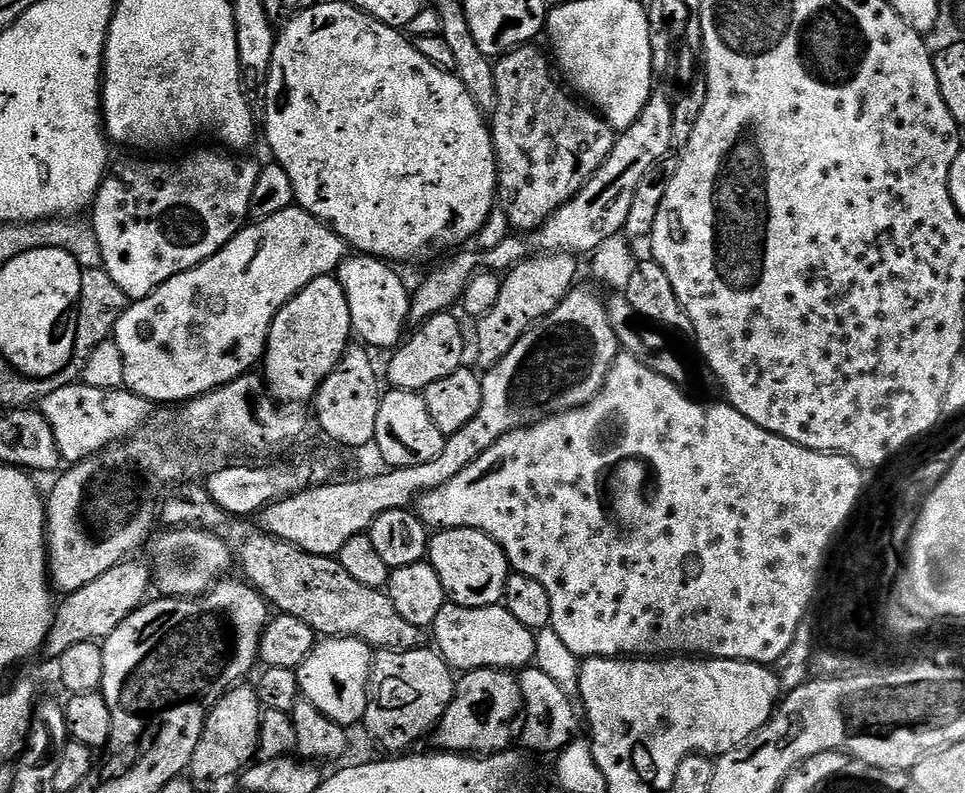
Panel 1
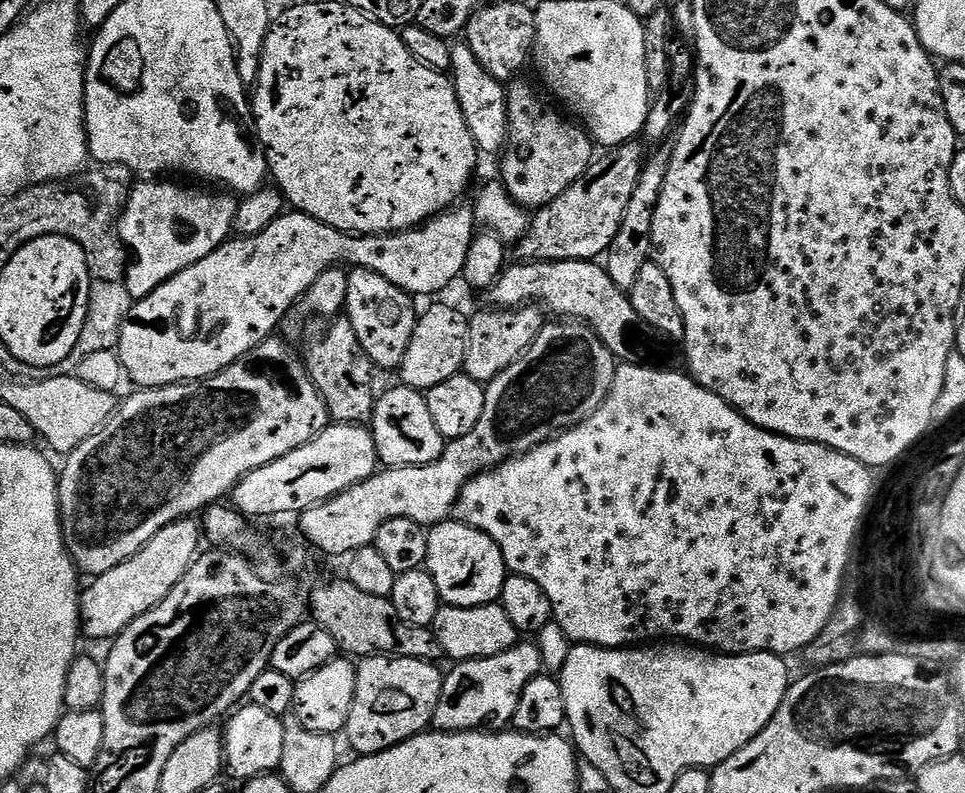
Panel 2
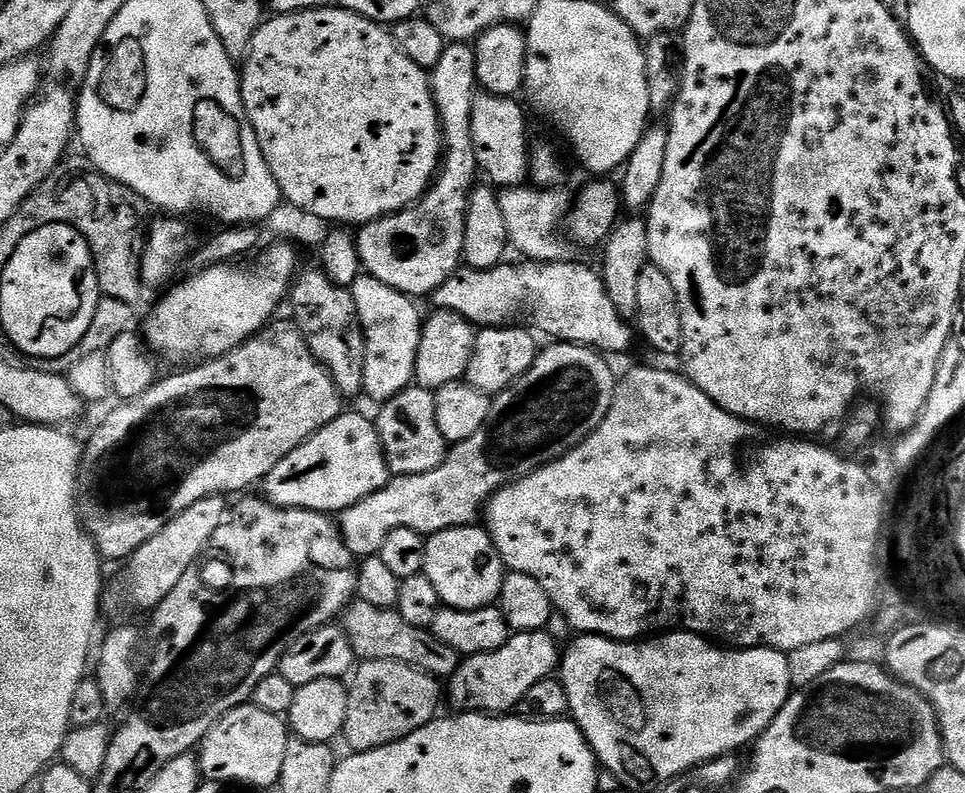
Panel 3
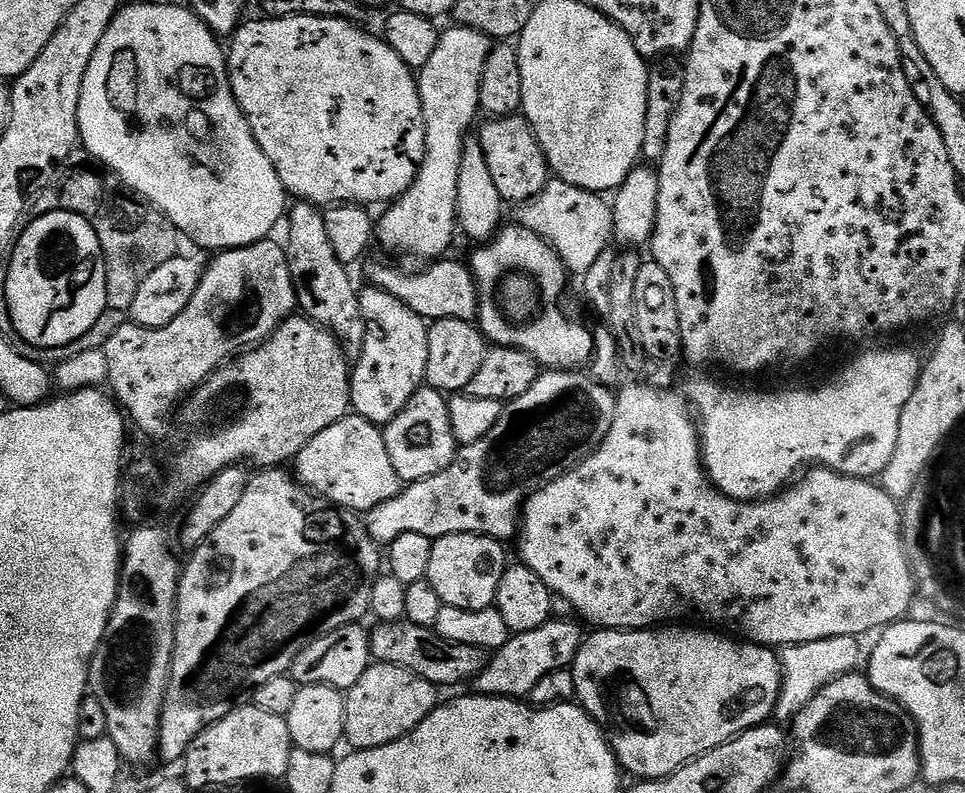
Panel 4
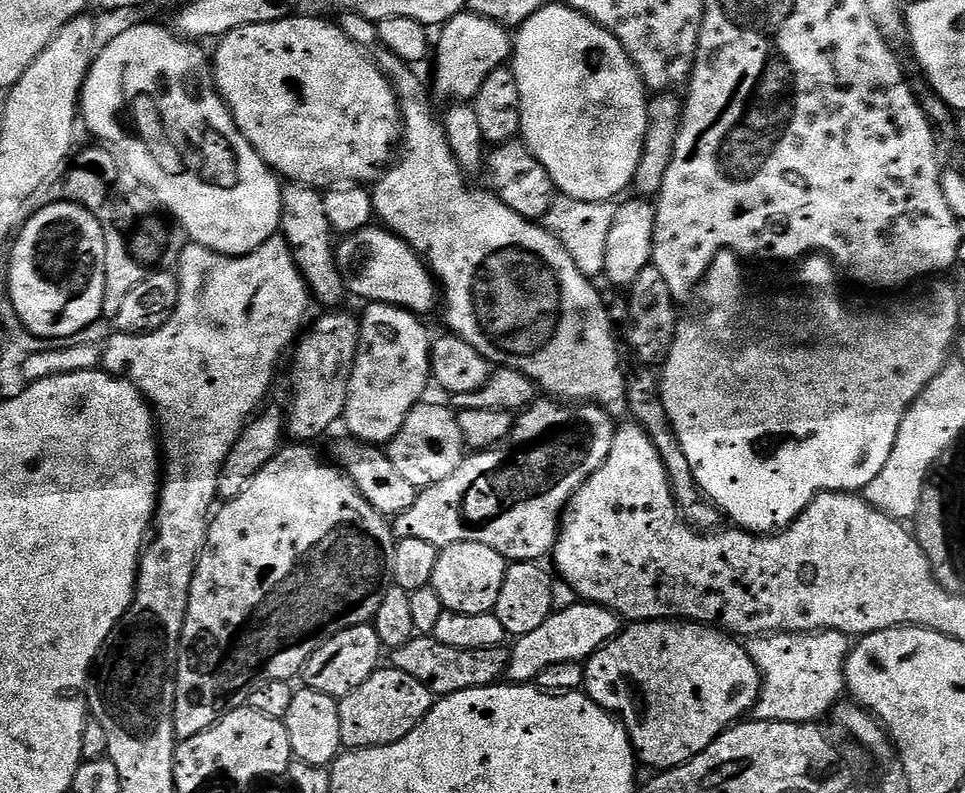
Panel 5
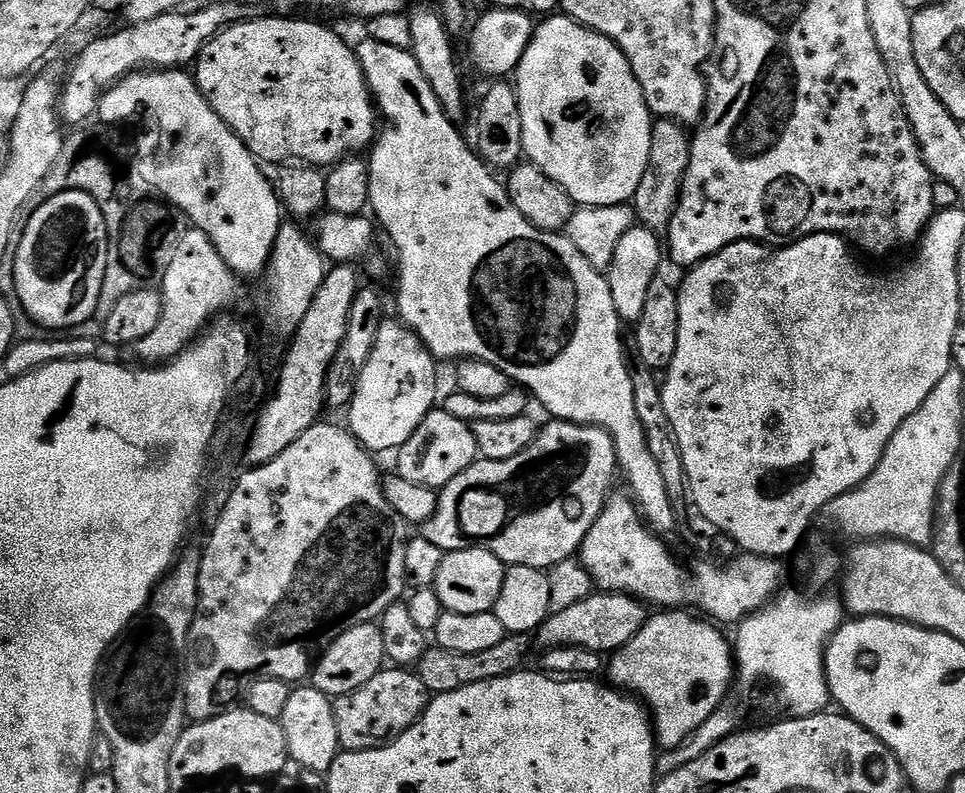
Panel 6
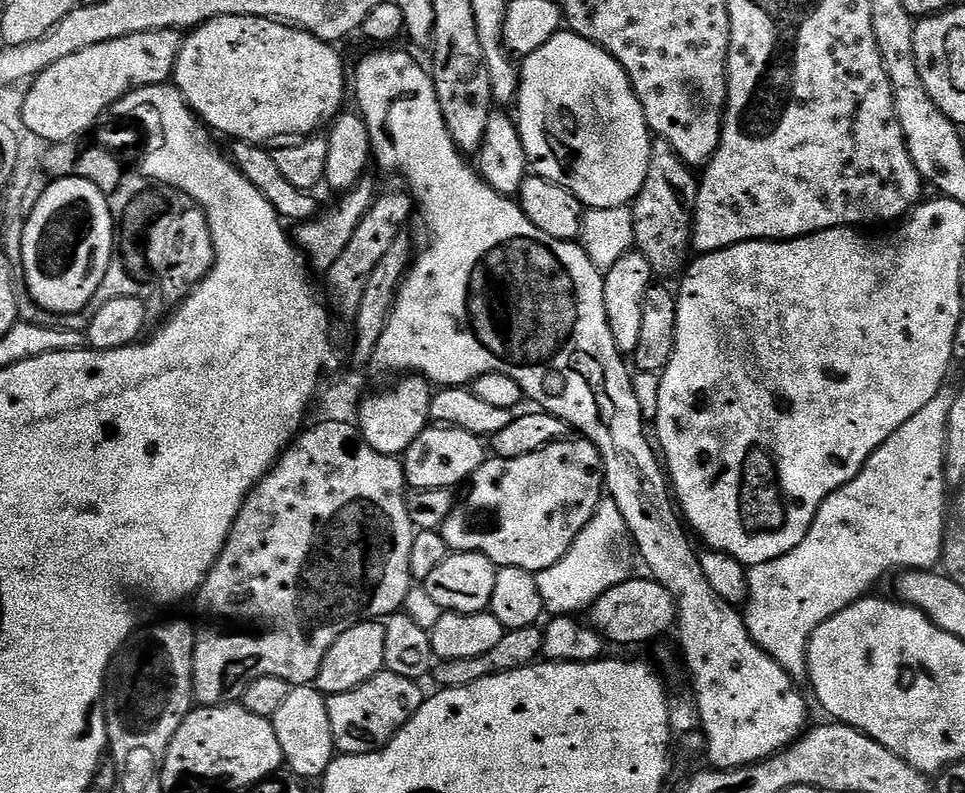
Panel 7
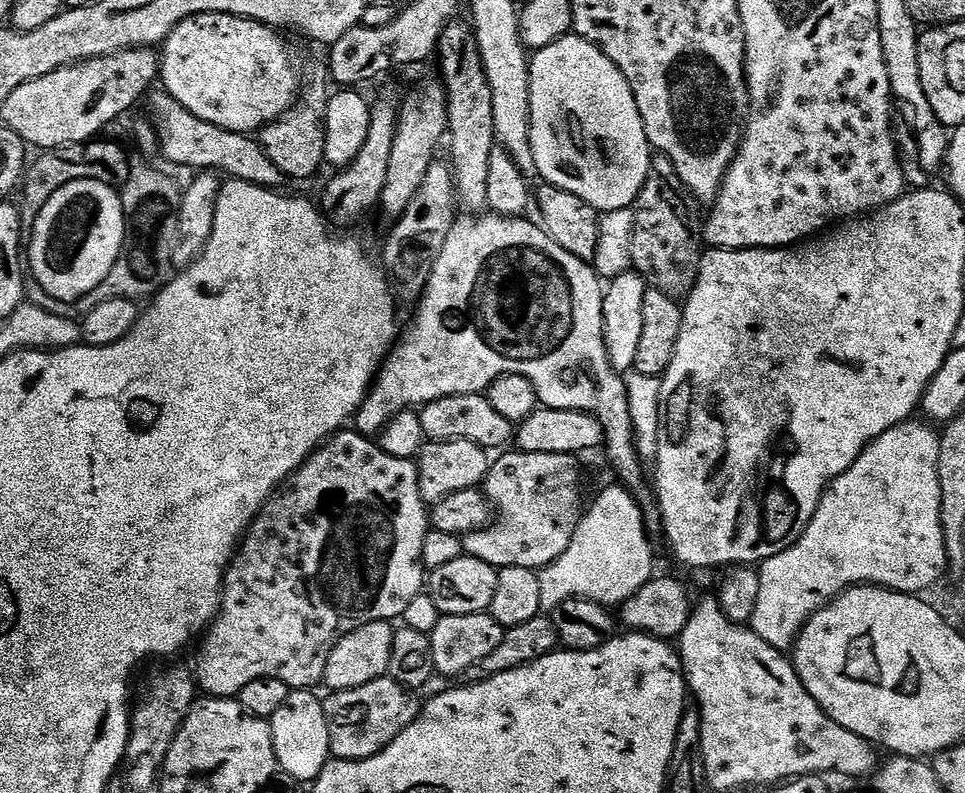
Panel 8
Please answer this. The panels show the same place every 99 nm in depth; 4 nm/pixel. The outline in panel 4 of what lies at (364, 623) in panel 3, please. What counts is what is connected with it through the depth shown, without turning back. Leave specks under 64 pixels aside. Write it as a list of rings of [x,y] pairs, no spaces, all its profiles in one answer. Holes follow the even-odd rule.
[[[395,620],[390,624],[380,622],[375,626],[377,628],[373,627],[370,632],[373,661],[402,666],[441,689],[448,688],[451,684],[460,684],[463,680],[475,681],[476,676],[486,670],[490,659],[490,653],[482,646],[455,644],[437,636],[433,629],[414,626],[409,620]]]

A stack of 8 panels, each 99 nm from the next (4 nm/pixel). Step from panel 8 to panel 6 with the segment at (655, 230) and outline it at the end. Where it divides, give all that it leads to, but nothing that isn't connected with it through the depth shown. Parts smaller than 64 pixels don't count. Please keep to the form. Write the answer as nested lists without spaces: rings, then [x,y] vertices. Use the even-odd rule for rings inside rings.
[[[657,119],[650,134],[650,158],[646,162],[646,174],[642,174],[642,182],[638,182],[638,190],[632,195],[631,205],[636,210],[637,221],[643,227],[657,234],[667,233],[670,222],[674,218],[674,210],[680,201],[682,182],[686,178],[686,170],[690,166],[690,150],[692,142],[690,132],[685,125],[673,120]]]

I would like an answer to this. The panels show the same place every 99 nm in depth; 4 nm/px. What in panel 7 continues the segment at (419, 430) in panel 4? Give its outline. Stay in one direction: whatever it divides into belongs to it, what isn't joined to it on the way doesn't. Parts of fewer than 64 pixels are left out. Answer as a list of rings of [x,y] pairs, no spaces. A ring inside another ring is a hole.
[[[429,426],[404,452],[402,463],[404,479],[407,487],[412,490],[422,488],[459,489],[460,483],[471,481],[472,475],[484,465],[486,444],[481,437],[470,434],[466,430]],[[464,480],[464,481],[463,481]]]

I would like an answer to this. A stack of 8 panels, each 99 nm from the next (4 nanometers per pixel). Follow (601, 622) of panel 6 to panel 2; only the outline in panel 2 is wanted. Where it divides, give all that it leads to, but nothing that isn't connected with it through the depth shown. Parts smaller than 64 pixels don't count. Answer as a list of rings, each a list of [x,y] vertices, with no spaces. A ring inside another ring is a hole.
[[[532,642],[517,643],[515,648],[502,654],[494,654],[490,658],[461,660],[451,667],[452,673],[447,673],[446,680],[449,685],[456,684],[456,693],[452,700],[451,696],[441,700],[438,710],[434,710],[431,727],[438,732],[475,732],[488,725],[496,730],[507,729],[518,710],[518,702],[522,690],[526,690],[526,682],[542,672],[540,651]]]

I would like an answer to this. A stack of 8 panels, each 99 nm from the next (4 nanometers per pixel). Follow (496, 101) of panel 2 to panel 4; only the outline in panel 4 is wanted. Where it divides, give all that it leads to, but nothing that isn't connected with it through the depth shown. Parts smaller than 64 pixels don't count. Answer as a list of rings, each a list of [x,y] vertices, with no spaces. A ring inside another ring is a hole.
[[[523,115],[497,116],[489,119],[488,124],[479,125],[478,139],[482,146],[482,154],[486,154],[486,166],[490,166],[490,174],[494,177],[494,186],[498,194],[509,205],[523,206],[529,200],[536,199],[540,191],[548,185],[550,169],[544,156],[542,146],[528,125]]]

